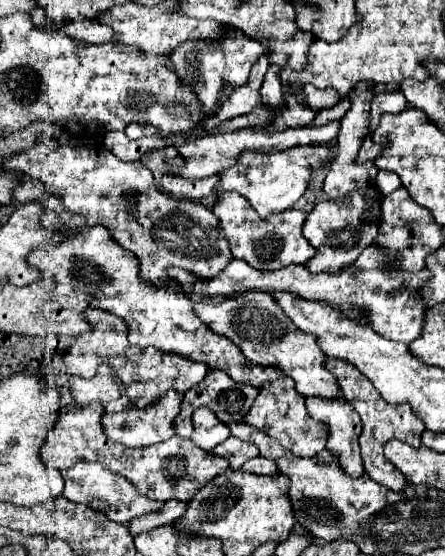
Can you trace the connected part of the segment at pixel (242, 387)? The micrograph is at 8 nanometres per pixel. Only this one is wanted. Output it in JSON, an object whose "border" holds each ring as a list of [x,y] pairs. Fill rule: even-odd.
{"border":[[[208,371],[208,375],[204,377],[204,381],[200,381],[198,385],[194,385],[194,389],[188,389],[184,393],[184,399],[182,399],[182,409],[180,409],[180,415],[174,423],[174,429],[176,429],[176,435],[180,437],[190,437],[192,433],[192,413],[198,409],[198,407],[208,407],[212,409],[212,413],[216,417],[220,417],[224,423],[232,423],[232,421],[242,421],[242,417],[248,413],[248,409],[252,407],[254,399],[258,395],[258,389],[254,389],[252,385],[246,385],[246,383],[236,383],[232,381],[230,377],[226,377],[226,373],[222,371]]]}

